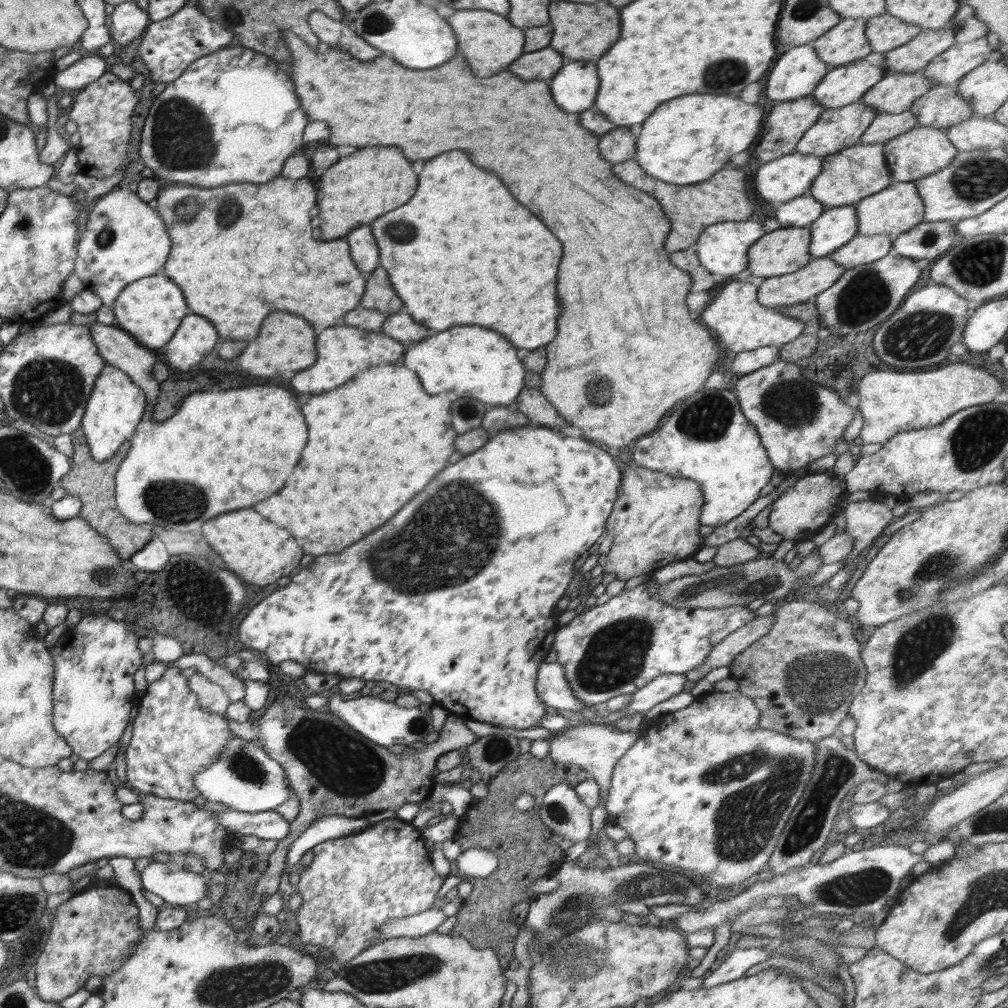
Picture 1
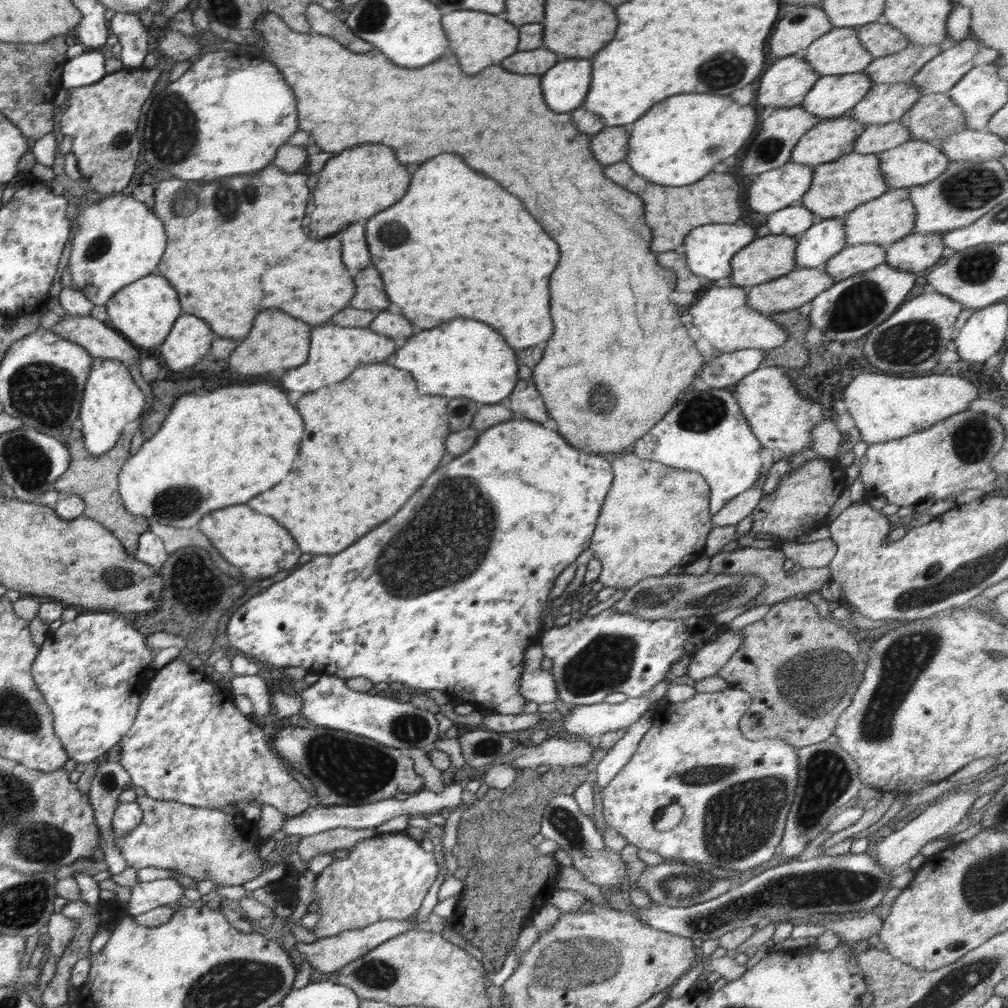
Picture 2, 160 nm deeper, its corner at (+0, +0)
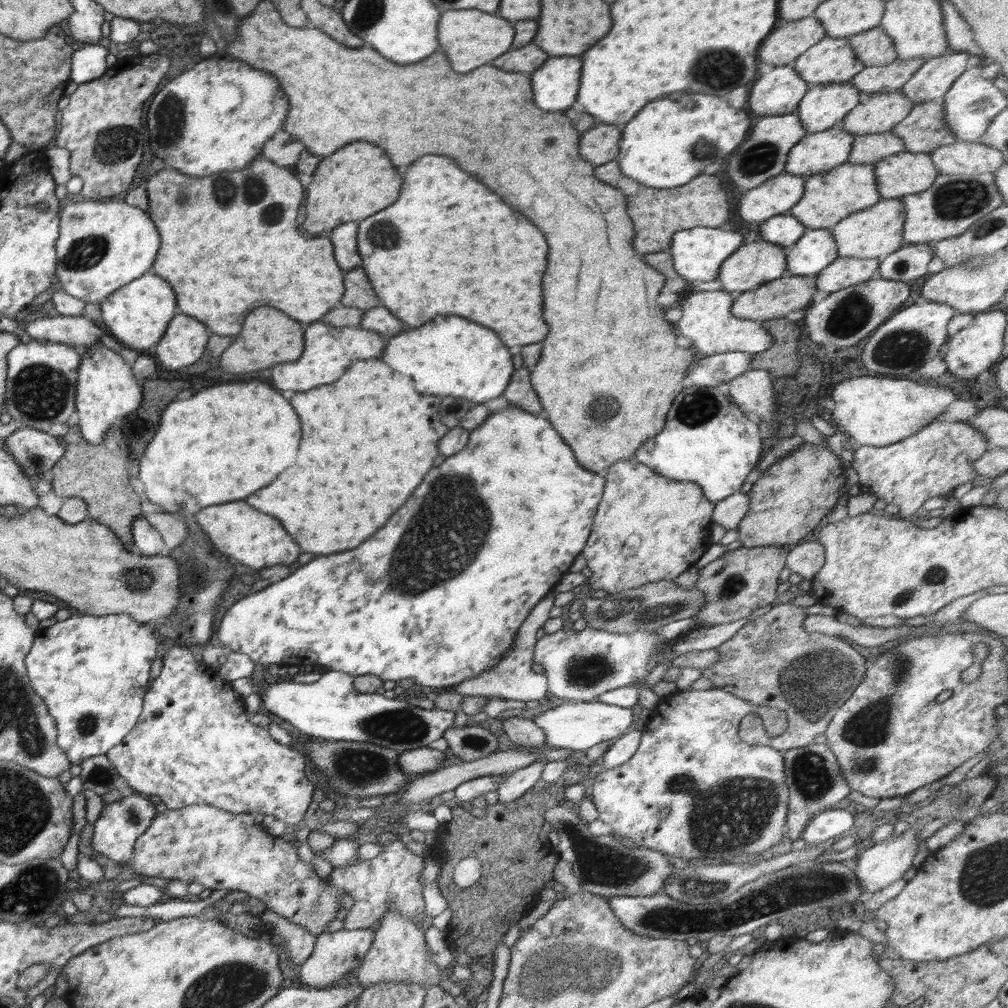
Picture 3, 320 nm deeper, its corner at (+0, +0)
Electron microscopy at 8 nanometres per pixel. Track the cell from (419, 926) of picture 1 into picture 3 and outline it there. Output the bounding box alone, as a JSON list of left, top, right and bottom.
[300,928,375,990]

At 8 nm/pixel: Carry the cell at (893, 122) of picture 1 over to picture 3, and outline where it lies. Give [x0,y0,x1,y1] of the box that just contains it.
[847,129,905,164]

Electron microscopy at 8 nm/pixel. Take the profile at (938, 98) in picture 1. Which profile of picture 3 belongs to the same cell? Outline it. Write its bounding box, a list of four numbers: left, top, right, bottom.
[892,97,957,154]

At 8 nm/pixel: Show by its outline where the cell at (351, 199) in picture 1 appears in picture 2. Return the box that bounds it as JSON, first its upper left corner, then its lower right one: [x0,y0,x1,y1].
[310,144,410,238]

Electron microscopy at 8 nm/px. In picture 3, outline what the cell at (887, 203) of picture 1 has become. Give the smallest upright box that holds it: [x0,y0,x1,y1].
[830,198,905,261]

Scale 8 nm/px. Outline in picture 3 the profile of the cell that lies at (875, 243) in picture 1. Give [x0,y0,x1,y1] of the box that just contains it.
[812,257,880,302]

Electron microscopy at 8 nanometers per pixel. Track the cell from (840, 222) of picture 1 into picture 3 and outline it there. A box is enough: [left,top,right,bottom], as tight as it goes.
[784,229,838,275]

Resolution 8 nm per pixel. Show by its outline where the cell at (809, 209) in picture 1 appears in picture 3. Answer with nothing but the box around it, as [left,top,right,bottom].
[759,214,807,248]

